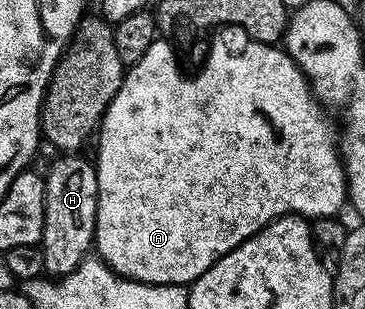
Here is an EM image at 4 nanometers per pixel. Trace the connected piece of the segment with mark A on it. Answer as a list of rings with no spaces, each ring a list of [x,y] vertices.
[[[158,38],[151,46],[151,50],[147,50],[147,54],[143,54],[143,58],[139,58],[137,64],[132,65],[126,71],[125,80],[119,86],[119,94],[115,94],[115,98],[111,102],[111,106],[107,106],[105,115],[101,118],[99,125],[99,135],[97,140],[97,156],[95,155],[95,167],[97,169],[97,234],[95,237],[95,252],[100,259],[109,265],[109,269],[117,272],[121,276],[126,276],[128,280],[138,280],[144,284],[184,284],[192,285],[194,280],[198,280],[203,273],[211,267],[215,262],[219,262],[219,258],[223,258],[231,250],[238,248],[244,240],[249,240],[254,236],[260,228],[266,228],[273,220],[278,220],[281,216],[290,214],[302,218],[320,218],[322,216],[336,217],[337,211],[347,204],[347,185],[345,183],[345,165],[341,162],[341,153],[339,151],[339,136],[335,131],[335,124],[332,119],[328,120],[326,109],[322,107],[316,96],[313,95],[313,89],[309,87],[309,79],[301,72],[301,68],[292,60],[289,53],[284,47],[277,44],[264,44],[258,40],[242,39],[242,44],[238,48],[232,48],[225,40],[217,40],[209,48],[209,57],[205,60],[205,65],[201,68],[198,76],[184,76],[181,68],[177,65],[177,56],[174,45],[168,39]]]

